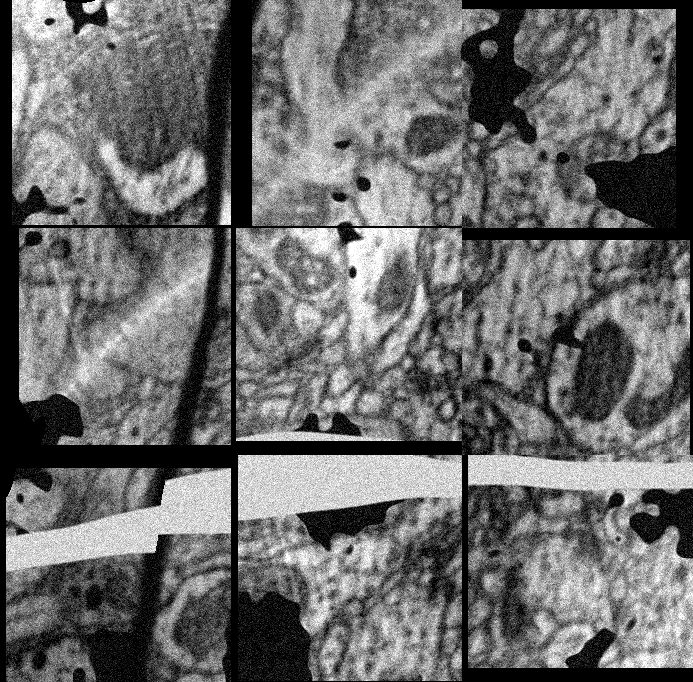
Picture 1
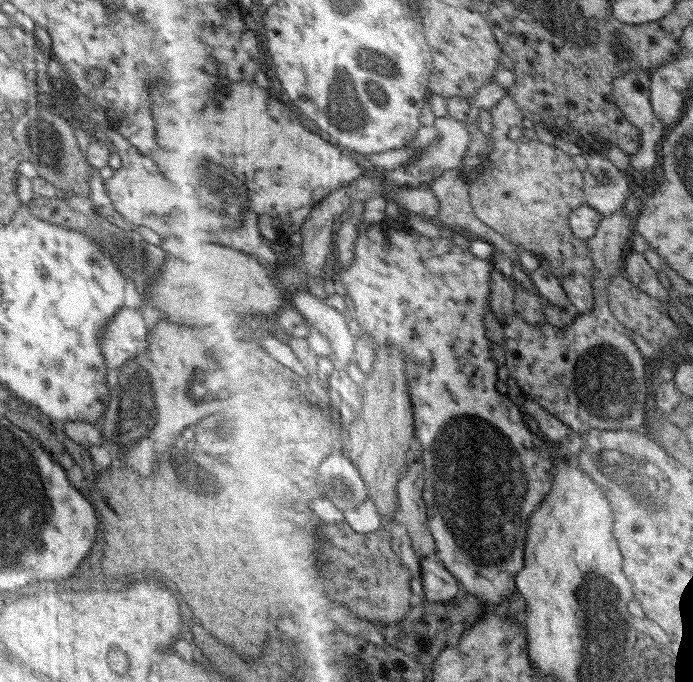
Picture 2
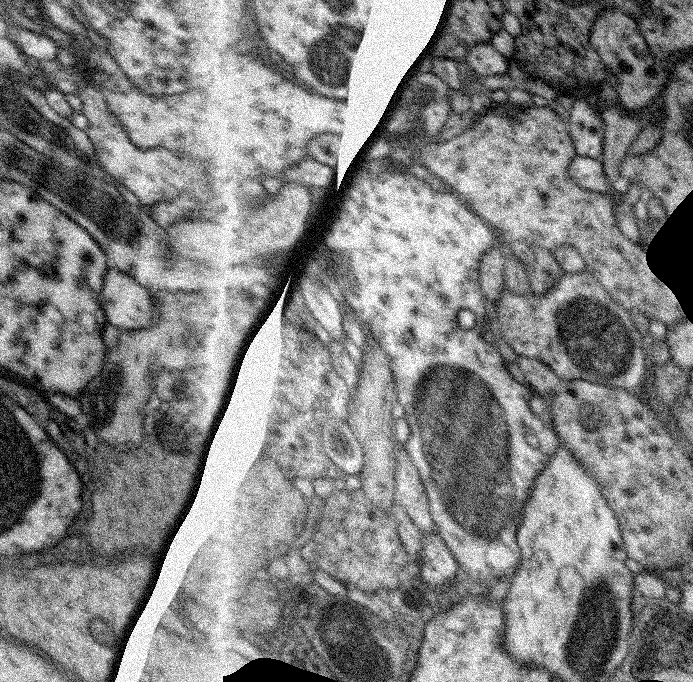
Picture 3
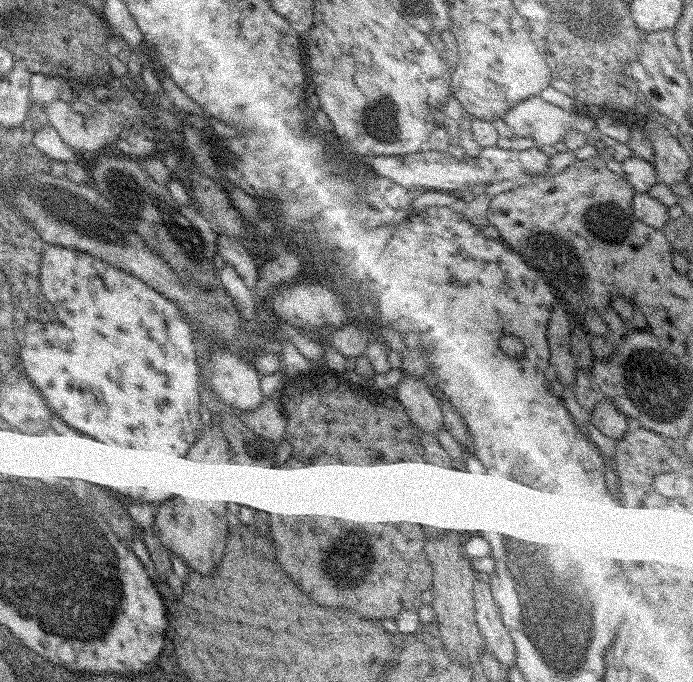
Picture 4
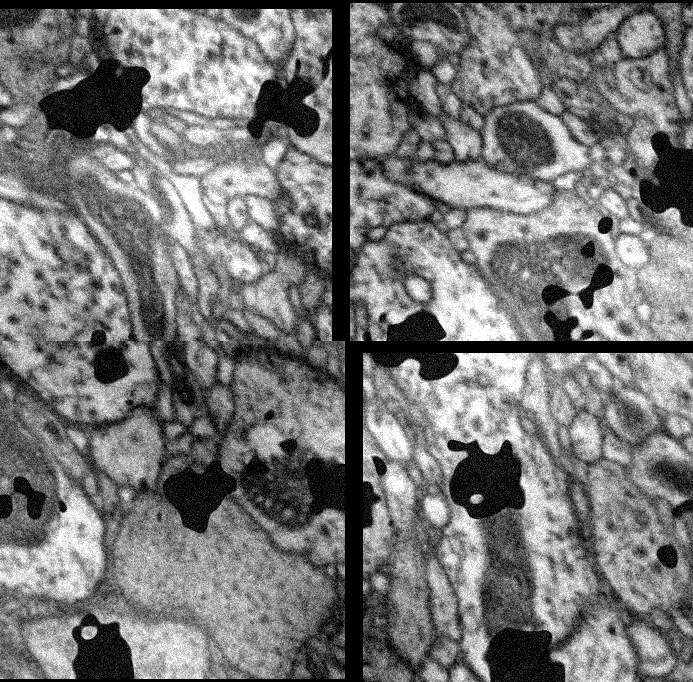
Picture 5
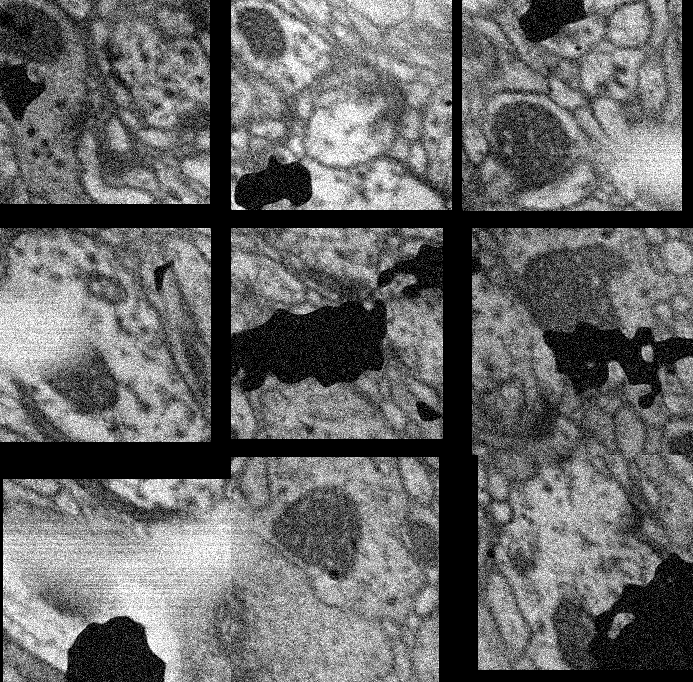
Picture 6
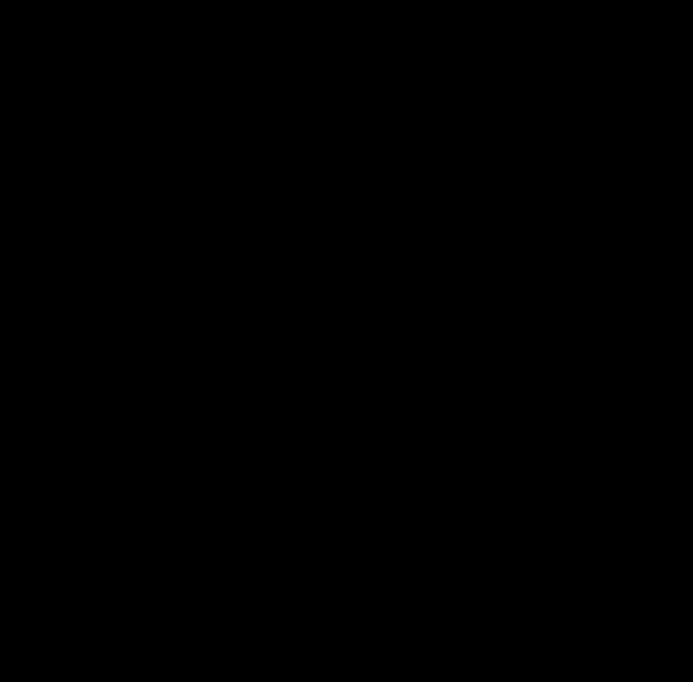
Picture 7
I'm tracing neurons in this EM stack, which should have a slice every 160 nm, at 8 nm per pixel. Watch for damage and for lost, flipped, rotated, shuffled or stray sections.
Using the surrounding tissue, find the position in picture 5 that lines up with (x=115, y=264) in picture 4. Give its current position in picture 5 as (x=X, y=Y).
(x=57, y=226)

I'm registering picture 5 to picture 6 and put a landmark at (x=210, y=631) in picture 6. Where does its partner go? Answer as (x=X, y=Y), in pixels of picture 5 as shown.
(x=144, y=558)

